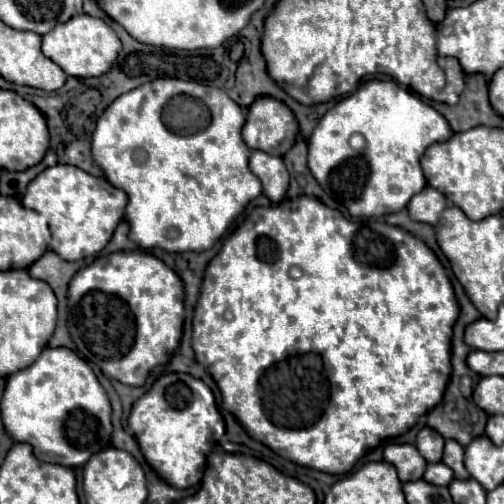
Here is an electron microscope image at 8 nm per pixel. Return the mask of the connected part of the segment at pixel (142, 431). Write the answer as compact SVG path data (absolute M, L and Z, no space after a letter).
M177 373L161 375L151 385L151 389L133 403L133 409L129 415L129 429L135 433L135 439L147 463L157 471L157 475L177 489L187 489L201 481L205 459L224 435L226 428L220 410L215 405L213 391L201 379L195 379L193 375L187 375L187 373L179 373L179 375L185 379L185 383L177 377Z

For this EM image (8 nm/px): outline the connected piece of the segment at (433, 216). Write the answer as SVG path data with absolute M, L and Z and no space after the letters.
M425 187L421 193L417 193L409 205L407 205L407 211L409 211L409 217L413 221L423 221L423 223L429 223L429 225L435 225L443 213L443 209L447 207L447 199L441 191L433 189L433 187Z

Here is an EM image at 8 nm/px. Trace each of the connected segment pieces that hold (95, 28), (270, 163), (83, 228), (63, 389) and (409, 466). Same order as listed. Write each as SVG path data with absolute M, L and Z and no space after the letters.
M75 15L65 23L55 25L49 33L43 35L43 53L55 61L67 75L85 79L85 77L99 77L111 69L111 63L119 55L119 37L115 31L97 17L91 15Z
M253 151L249 157L249 169L259 177L263 193L273 203L279 203L285 197L285 191L289 187L289 173L281 157L267 155L265 151Z
M53 165L41 171L29 185L21 199L27 209L39 211L47 217L51 231L51 249L65 261L77 261L99 253L111 239L115 227L123 219L127 193L113 187L105 177L89 175L75 165Z
M45 347L37 361L23 371L17 371L7 379L7 387L1 399L1 415L7 433L13 441L29 443L35 457L45 463L59 463L65 467L81 467L87 459L111 443L111 405L99 385L93 369L79 359L71 349Z
M389 443L383 451L383 459L395 465L403 483L421 479L427 467L427 461L419 455L419 451L415 451L415 445L409 443Z

